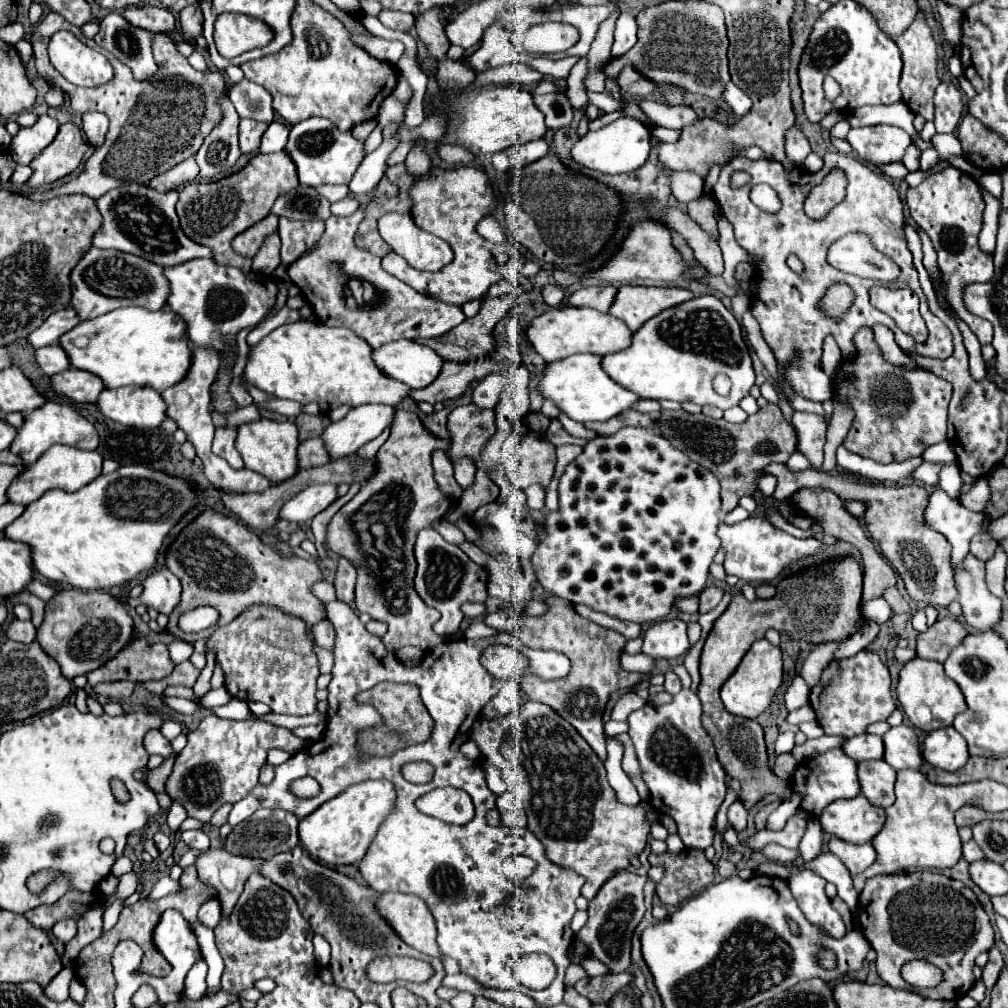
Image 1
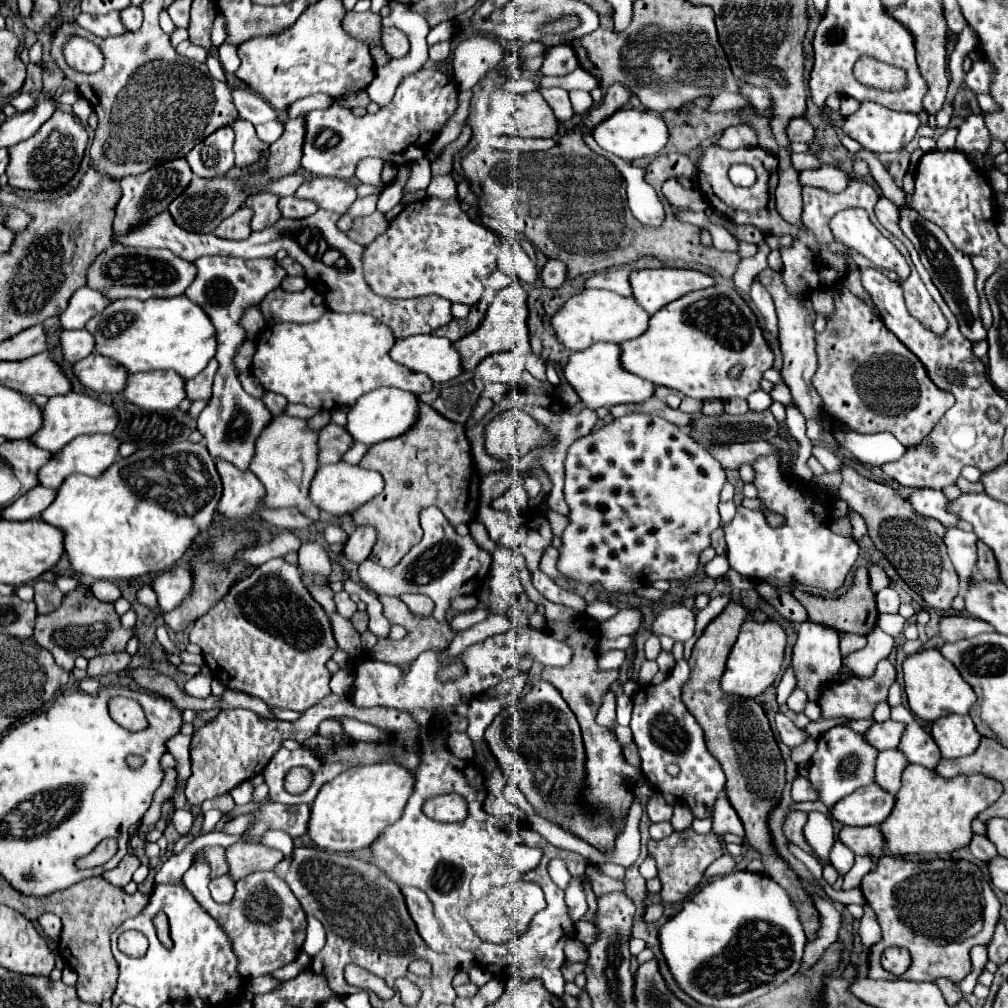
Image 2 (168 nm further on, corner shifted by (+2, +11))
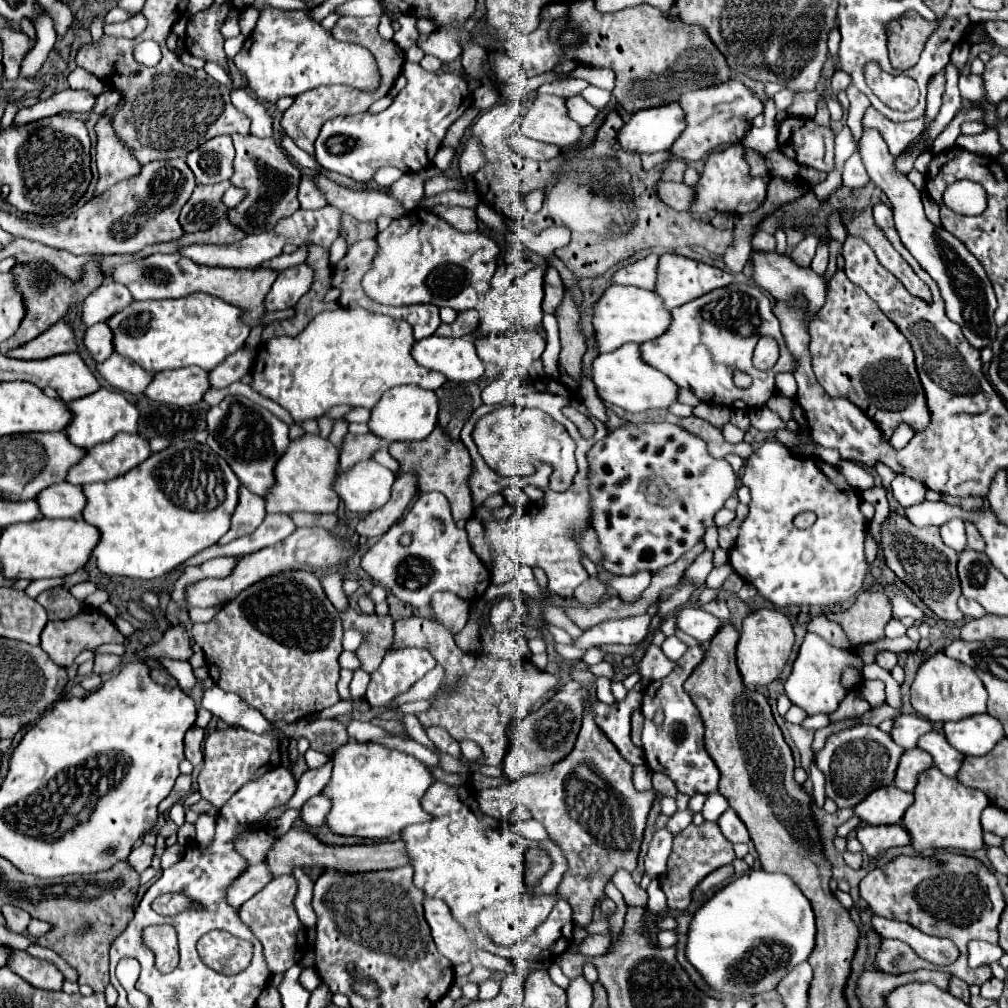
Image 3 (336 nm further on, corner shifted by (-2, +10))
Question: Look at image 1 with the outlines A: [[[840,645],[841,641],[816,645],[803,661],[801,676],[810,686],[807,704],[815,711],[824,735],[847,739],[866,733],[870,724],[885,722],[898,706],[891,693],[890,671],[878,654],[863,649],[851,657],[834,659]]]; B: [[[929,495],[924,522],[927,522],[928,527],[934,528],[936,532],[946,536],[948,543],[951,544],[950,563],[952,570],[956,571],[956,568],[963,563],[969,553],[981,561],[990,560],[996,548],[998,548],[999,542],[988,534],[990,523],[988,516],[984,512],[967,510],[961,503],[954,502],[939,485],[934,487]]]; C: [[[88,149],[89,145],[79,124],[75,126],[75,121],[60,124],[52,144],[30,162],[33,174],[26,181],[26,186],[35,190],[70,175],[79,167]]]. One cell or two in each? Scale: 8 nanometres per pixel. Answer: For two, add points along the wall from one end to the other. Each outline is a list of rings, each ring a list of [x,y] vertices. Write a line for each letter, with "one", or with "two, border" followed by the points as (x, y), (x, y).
A: two, border (833, 659), (821, 670), (819, 679), (810, 687)
B: two, border (987, 531), (978, 533), (969, 542), (969, 552)
C: one

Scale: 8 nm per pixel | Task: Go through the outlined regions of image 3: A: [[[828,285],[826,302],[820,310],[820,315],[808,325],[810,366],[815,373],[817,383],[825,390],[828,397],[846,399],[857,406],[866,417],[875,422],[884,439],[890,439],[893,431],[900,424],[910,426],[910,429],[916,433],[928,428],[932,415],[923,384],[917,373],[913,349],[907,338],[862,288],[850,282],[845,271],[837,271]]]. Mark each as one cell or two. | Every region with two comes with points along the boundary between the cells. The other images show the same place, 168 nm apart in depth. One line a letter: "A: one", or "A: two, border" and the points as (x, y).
A: one

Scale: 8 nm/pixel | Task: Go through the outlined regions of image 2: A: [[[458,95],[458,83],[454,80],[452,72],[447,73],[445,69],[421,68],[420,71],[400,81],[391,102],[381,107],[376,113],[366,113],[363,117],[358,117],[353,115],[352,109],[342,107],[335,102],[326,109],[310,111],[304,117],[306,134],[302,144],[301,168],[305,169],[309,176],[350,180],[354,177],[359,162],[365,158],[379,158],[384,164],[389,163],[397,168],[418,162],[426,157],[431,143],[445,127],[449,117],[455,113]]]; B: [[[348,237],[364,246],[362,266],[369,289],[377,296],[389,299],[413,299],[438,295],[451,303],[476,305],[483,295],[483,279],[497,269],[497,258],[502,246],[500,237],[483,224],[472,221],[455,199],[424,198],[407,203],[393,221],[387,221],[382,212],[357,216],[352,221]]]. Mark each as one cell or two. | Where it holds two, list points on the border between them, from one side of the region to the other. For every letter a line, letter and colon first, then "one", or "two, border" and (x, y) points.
A: one
B: two, border (388, 222), (387, 228), (364, 246)

